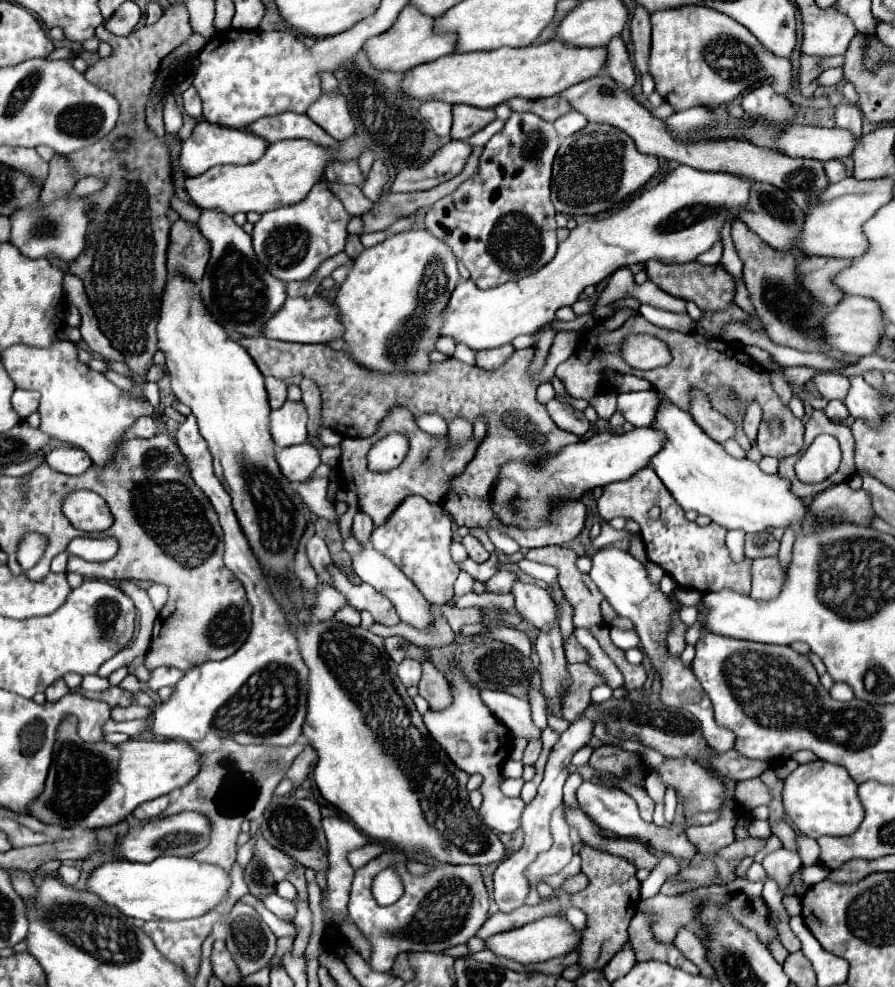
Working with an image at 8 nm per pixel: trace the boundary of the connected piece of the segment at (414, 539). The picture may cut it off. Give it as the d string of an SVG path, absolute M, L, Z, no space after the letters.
M407 497L385 523L373 529L371 543L377 551L393 559L429 603L445 605L453 597L453 583L461 569L451 559L449 549L453 543L453 529L451 519L441 505L429 503L423 497Z

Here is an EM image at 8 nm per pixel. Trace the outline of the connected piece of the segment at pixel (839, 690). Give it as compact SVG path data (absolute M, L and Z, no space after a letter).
M835 683L829 693L831 693L831 697L835 701L849 701L849 699L853 699L853 689L849 685L845 685L845 683Z

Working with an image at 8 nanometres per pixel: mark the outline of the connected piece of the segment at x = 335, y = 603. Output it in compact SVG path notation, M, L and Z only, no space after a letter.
M319 585L319 587L317 587L315 607L313 607L311 611L313 611L313 617L315 617L315 619L327 621L327 619L333 619L333 615L335 615L343 605L347 605L347 599L345 599L343 593L339 593L335 587Z

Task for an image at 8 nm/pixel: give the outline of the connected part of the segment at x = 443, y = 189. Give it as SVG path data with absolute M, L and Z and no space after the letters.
M475 147L471 159L467 161L465 169L457 177L453 177L453 179L449 179L449 181L445 181L445 183L441 183L441 185L437 185L437 187L433 187L429 191L381 195L381 199L373 205L373 209L363 217L365 231L367 233L371 233L371 231L385 231L397 219L407 217L407 215L415 213L417 209L431 207L437 199L453 193L465 179L469 179L477 171L477 157L481 157L481 151L483 151L483 147Z

